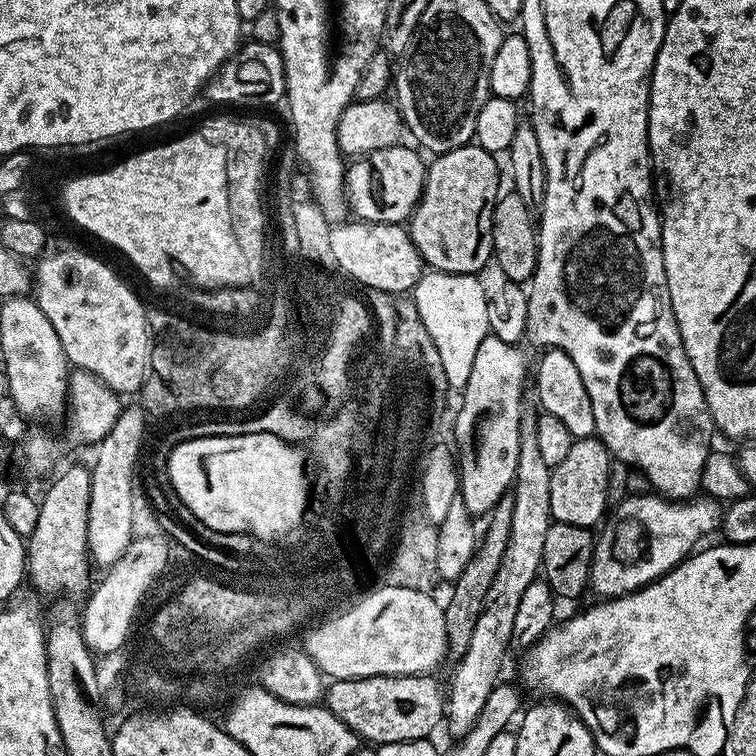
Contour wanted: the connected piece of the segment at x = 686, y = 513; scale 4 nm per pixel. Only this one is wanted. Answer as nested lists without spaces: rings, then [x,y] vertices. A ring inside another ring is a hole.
[[[630,494],[621,502],[615,505],[607,513],[598,535],[595,537],[594,558],[592,559],[592,578],[590,581],[591,591],[597,592],[600,598],[615,598],[618,596],[628,596],[632,592],[637,592],[639,588],[647,588],[653,580],[672,571],[676,565],[687,560],[693,555],[696,543],[703,536],[708,536],[712,531],[717,531],[718,521],[722,516],[721,501],[711,498],[692,498],[687,502],[677,502],[669,500],[659,494],[652,496],[636,496]]]

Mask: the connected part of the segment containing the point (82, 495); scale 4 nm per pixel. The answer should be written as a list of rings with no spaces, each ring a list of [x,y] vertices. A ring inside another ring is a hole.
[[[76,464],[73,468],[68,468],[52,485],[48,488],[44,500],[39,501],[40,514],[38,516],[38,526],[35,527],[34,534],[26,544],[26,570],[30,575],[31,587],[36,590],[40,588],[53,588],[60,592],[63,588],[84,588],[88,584],[88,566],[90,559],[87,544],[87,524],[88,511],[90,510],[91,494],[91,471],[87,467]]]

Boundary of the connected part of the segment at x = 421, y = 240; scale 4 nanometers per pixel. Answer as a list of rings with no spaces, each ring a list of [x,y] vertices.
[[[473,142],[449,152],[441,152],[433,160],[436,161],[433,164],[431,161],[424,173],[424,193],[420,195],[420,201],[416,203],[411,214],[410,223],[407,225],[408,235],[412,237],[421,260],[429,269],[467,276],[483,273],[483,268],[493,259],[494,206],[502,195],[497,157]]]

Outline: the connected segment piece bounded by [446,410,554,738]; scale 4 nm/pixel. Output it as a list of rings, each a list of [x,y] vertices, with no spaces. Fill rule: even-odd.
[[[524,410],[520,422],[518,446],[518,470],[514,481],[514,519],[510,522],[510,542],[506,542],[506,554],[502,554],[502,566],[486,590],[482,614],[478,614],[478,626],[466,654],[458,661],[452,674],[452,685],[446,688],[446,728],[452,738],[465,736],[478,722],[478,714],[486,706],[490,694],[501,679],[500,667],[504,655],[509,655],[510,634],[514,630],[514,617],[526,586],[530,586],[542,572],[542,545],[546,542],[546,530],[554,523],[550,510],[550,478],[552,469],[546,466],[538,446],[536,433],[537,413]]]

